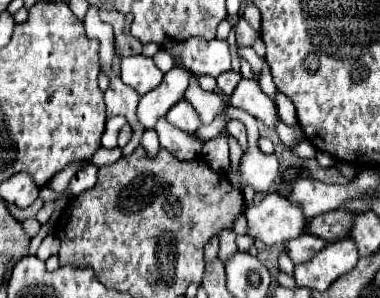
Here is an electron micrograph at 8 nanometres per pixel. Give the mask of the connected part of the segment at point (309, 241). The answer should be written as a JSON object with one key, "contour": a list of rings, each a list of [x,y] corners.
{"contour":[[[302,234],[300,238],[294,238],[294,240],[286,242],[286,254],[290,256],[290,260],[294,264],[302,264],[302,262],[308,262],[324,246],[326,246],[326,242],[322,238],[310,236],[310,234]]]}

